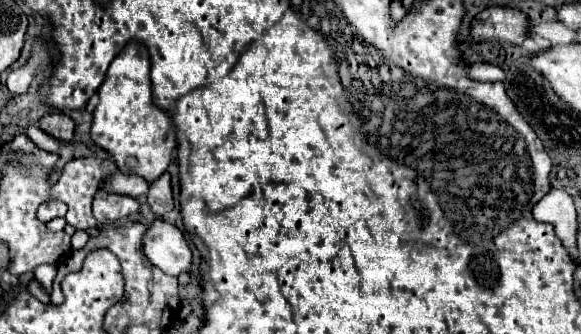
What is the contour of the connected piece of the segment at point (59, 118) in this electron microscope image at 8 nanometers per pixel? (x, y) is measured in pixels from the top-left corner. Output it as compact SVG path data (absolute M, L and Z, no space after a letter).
M47 114L39 120L39 128L43 132L47 132L49 136L57 138L59 142L73 142L73 130L75 130L75 124L69 116L65 114Z

